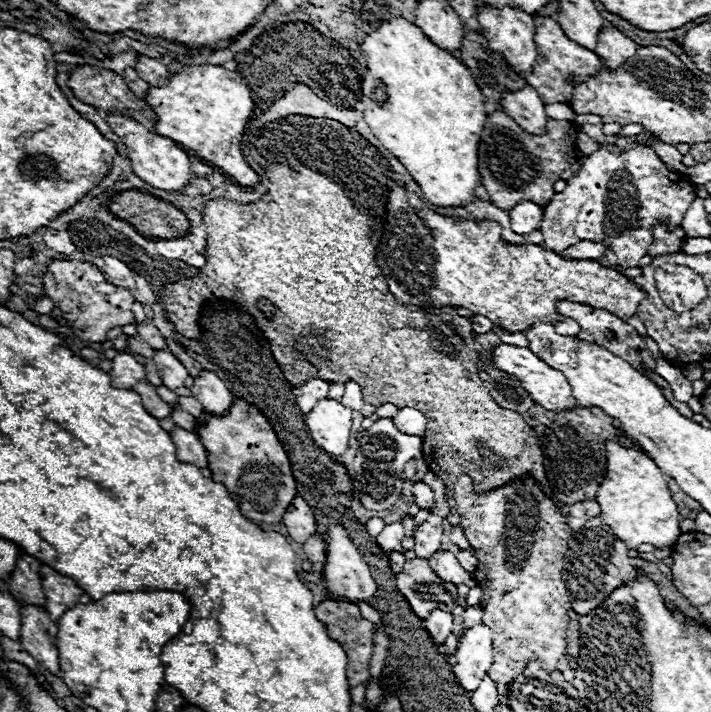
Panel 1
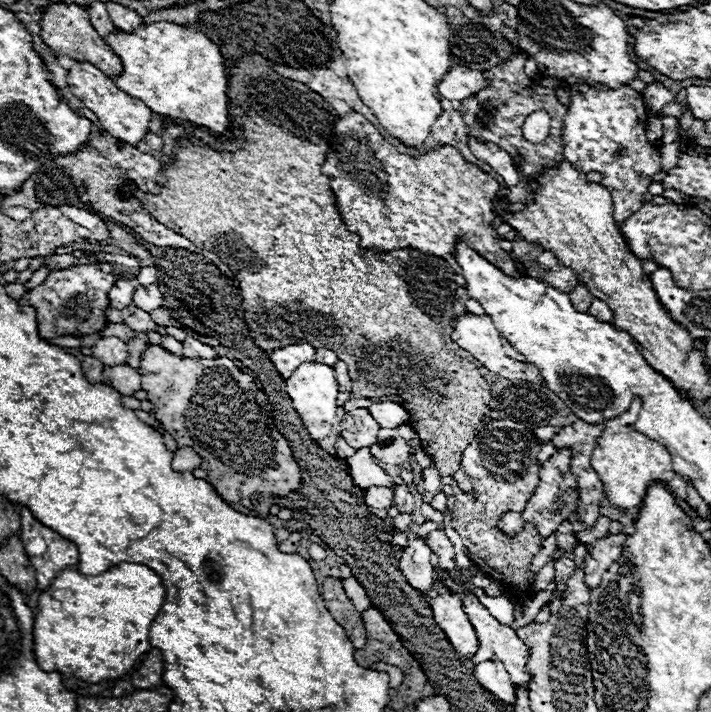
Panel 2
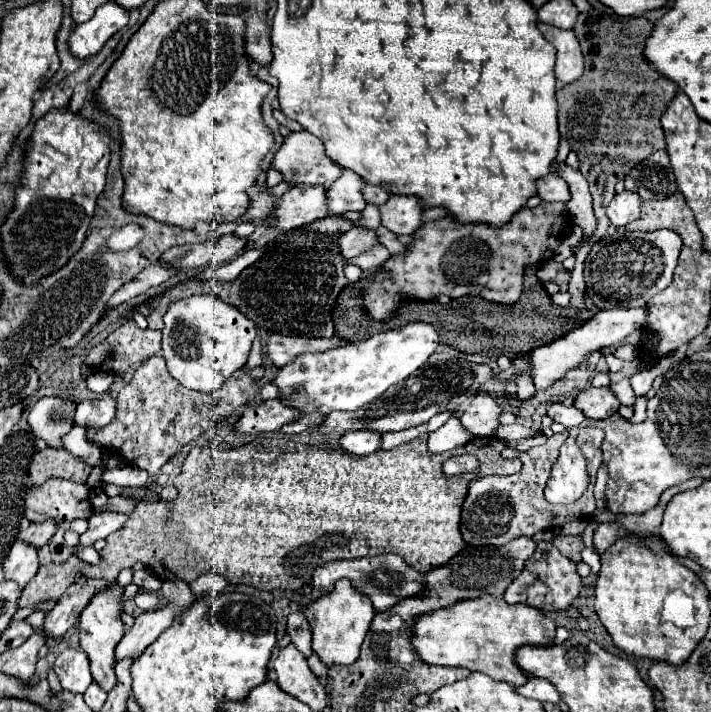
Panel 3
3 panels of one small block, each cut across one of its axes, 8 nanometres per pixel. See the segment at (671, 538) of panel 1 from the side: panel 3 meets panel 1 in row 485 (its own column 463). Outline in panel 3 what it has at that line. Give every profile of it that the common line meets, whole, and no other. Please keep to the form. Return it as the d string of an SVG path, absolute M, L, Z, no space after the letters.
M482 596L458 602L450 608L418 618L412 646L428 664L462 666L506 680L514 686L528 682L528 674L520 670L514 656L520 646L548 646L556 636L556 626L542 610L528 604L508 604L498 596Z

